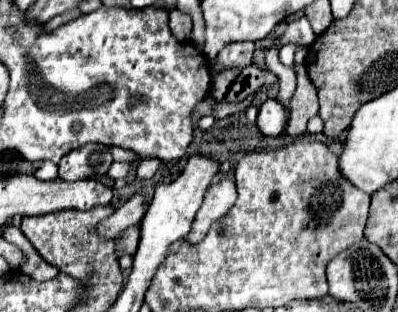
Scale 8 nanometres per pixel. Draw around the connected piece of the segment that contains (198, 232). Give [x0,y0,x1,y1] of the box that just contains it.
[187,181,237,243]

